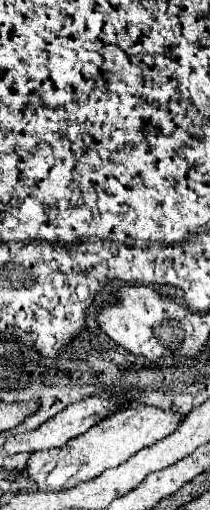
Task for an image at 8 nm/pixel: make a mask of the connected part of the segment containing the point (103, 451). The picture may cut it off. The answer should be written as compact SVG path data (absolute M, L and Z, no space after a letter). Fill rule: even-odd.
M132 405L110 417L104 417L104 421L98 421L92 429L82 433L80 437L74 437L62 447L32 453L24 467L24 473L36 483L38 491L66 491L98 477L110 467L122 465L136 451L154 445L156 441L164 439L164 435L170 435L180 421L182 415L174 415L172 411L162 411L148 405Z

